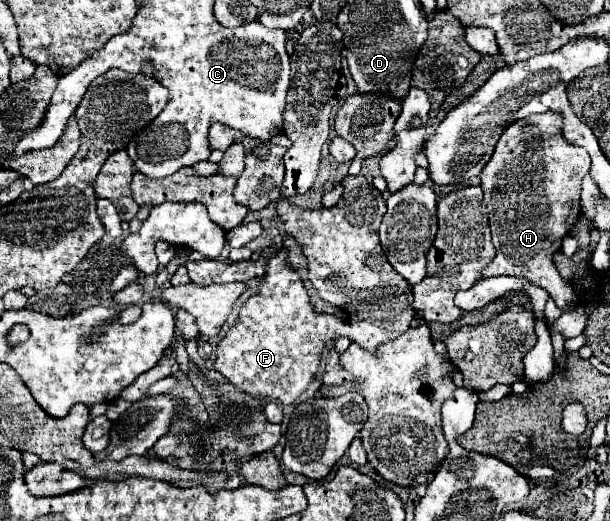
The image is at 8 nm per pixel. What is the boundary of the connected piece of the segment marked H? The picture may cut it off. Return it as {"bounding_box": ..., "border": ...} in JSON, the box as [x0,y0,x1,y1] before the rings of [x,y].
{"bounding_box":[481,111,591,311],"border":[[[555,111],[533,114],[519,123],[511,123],[499,137],[499,143],[495,145],[495,151],[489,159],[489,163],[481,171],[481,189],[483,189],[483,201],[489,213],[489,227],[493,233],[493,245],[497,249],[495,259],[483,269],[483,277],[493,275],[515,275],[525,277],[531,283],[543,287],[555,303],[569,311],[575,307],[575,291],[561,279],[557,273],[551,257],[561,247],[561,239],[571,231],[573,223],[581,215],[581,181],[589,173],[591,159],[583,147],[575,143],[567,143],[563,139],[563,119]]]}

